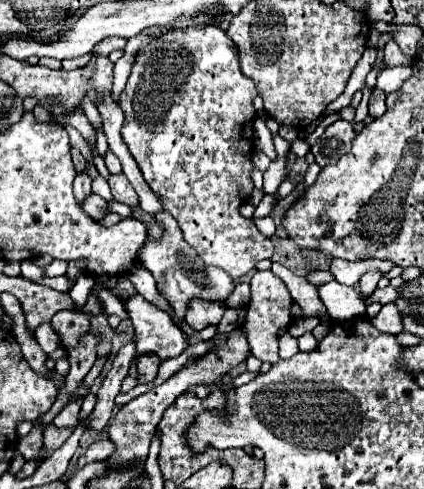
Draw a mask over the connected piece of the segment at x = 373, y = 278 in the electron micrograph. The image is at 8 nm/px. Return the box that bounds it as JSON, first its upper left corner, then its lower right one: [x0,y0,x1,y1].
[358,271,382,297]

